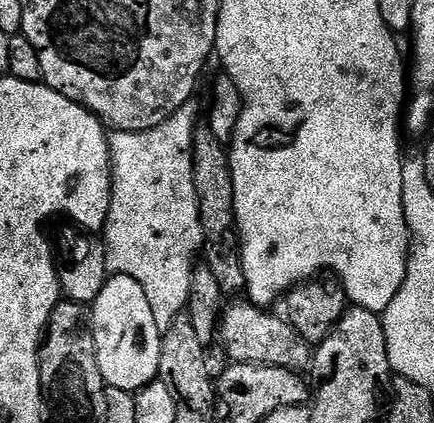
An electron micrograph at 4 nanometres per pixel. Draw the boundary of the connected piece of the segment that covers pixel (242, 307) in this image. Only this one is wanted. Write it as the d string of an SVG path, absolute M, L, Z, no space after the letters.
M247 299L228 300L219 318L219 332L217 334L218 340L223 340L224 351L231 356L232 362L272 365L298 371L306 370L306 365L310 366L313 361L312 346L308 345L305 339L301 339L301 335L297 335L297 331L291 326L291 322L287 320L286 316L279 314L278 317L277 314L271 312L275 311L268 311L266 308L252 305Z

